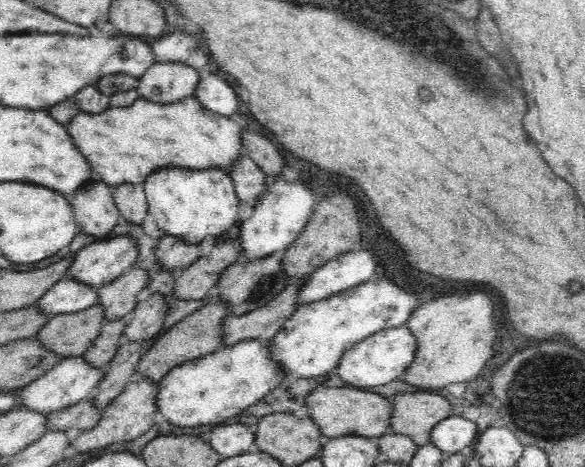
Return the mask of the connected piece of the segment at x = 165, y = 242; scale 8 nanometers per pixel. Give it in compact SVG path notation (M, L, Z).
M164 235L159 238L154 256L166 270L188 267L200 257L200 244L190 244L182 237Z

